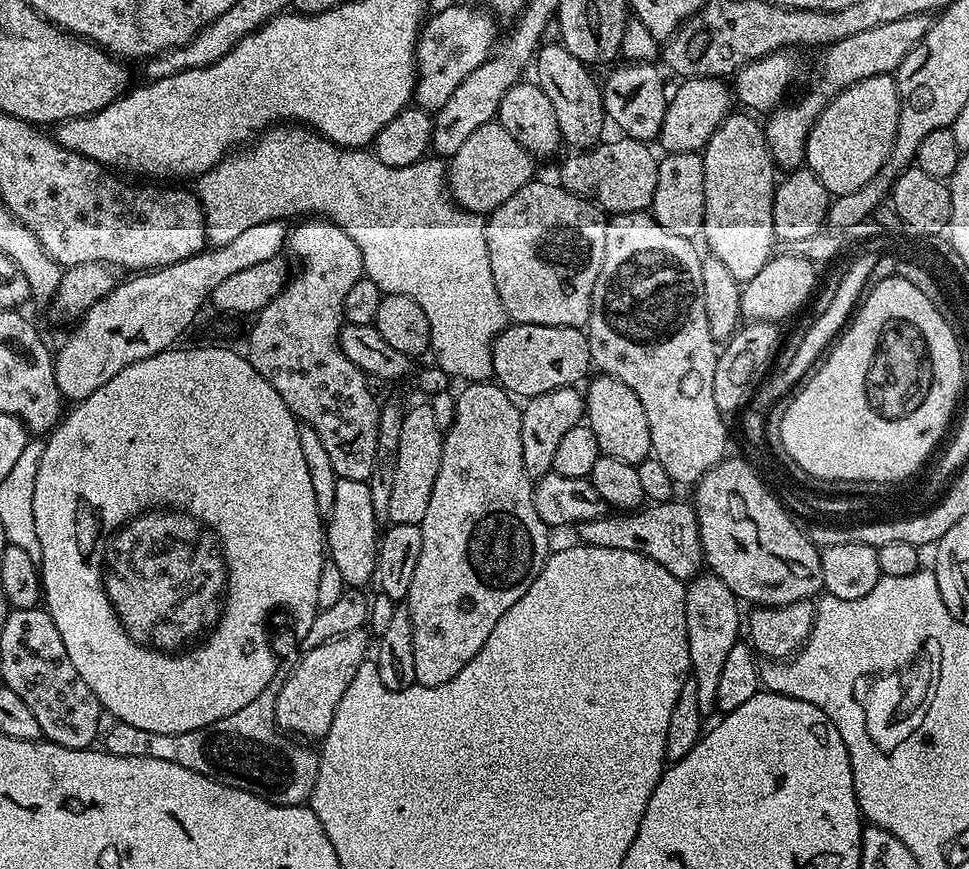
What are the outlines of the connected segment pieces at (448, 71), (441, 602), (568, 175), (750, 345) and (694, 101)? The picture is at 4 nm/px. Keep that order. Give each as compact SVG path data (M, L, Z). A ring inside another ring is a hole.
M453 6L441 12L432 12L425 19L416 39L414 100L419 107L429 114L439 112L442 106L446 106L450 94L454 94L454 90L458 90L458 86L462 86L462 82L489 59L494 48L495 23L497 21L487 11L475 6Z
M472 382L455 397L455 412L453 422L447 431L443 433L444 449L442 450L442 462L438 470L438 478L434 482L434 494L430 494L430 506L426 509L426 518L422 518L420 529L422 530L422 554L418 554L418 566L414 566L414 578L410 582L406 607L412 623L412 641L414 642L414 674L416 683L421 686L442 686L442 682L450 682L470 661L486 646L486 638L490 638L494 626L498 626L498 618L534 586L534 578L544 568L550 555L548 548L548 525L538 518L538 510L534 510L532 501L533 477L526 474L522 466L522 422L520 421L521 409L516 408L517 401L509 393L505 392L495 382Z
M601 142L587 150L577 151L560 168L561 188L582 196L599 206L605 213L642 212L652 207L654 190L658 186L658 156L647 143L640 142L624 148L620 157L612 157L612 148Z
M757 320L748 322L735 332L723 345L716 358L714 370L714 402L718 402L721 414L739 413L752 400L756 389L764 383L776 363L776 351L780 348L780 332L775 323Z
M698 76L688 78L675 93L671 93L668 109L662 122L662 130L658 137L658 144L664 147L665 153L670 152L700 152L707 144L714 130L730 114L728 108L734 104L734 96L723 79L715 76Z

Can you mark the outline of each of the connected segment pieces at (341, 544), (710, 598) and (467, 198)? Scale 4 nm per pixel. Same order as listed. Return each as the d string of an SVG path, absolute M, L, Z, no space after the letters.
M337 479L334 490L334 506L326 517L326 556L338 566L345 585L352 590L360 590L363 584L372 584L376 574L376 549L378 547L378 528L376 532L376 500L372 497L369 485L362 480Z
M711 574L693 576L687 581L684 601L690 676L696 682L696 709L700 711L701 717L708 718L708 715L716 712L718 678L722 678L726 654L730 654L730 650L742 636L742 604L732 593L730 586L726 586L726 582Z
M493 122L478 126L478 130L474 130L474 134L470 134L470 138L466 138L462 147L447 161L446 188L451 199L465 213L491 214L506 202L506 198L510 198L510 194L522 190L522 186L533 179L532 163L533 155L520 146L501 124Z

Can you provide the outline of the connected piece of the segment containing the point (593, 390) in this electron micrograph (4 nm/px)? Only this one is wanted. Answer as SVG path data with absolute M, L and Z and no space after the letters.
M600 374L595 378L597 380L586 388L586 423L594 430L594 438L598 442L601 453L634 465L649 459L652 456L650 426L646 422L646 410L642 410L642 402L638 402L638 394L634 394L634 390L630 390L630 386L622 386L622 382L618 382L613 376Z

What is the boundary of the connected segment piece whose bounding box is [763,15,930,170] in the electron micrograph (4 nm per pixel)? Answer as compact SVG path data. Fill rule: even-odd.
M927 15L910 16L900 21L874 26L870 30L863 30L860 34L851 34L825 47L822 52L824 57L820 60L820 80L813 82L812 89L797 104L785 103L775 109L767 117L768 124L763 125L764 136L768 139L768 148L772 151L773 161L784 170L801 167L806 160L804 151L808 145L810 130L830 101L859 80L895 73L902 58L906 58L906 54L914 50L914 46L918 46L920 39L928 32L929 23Z

